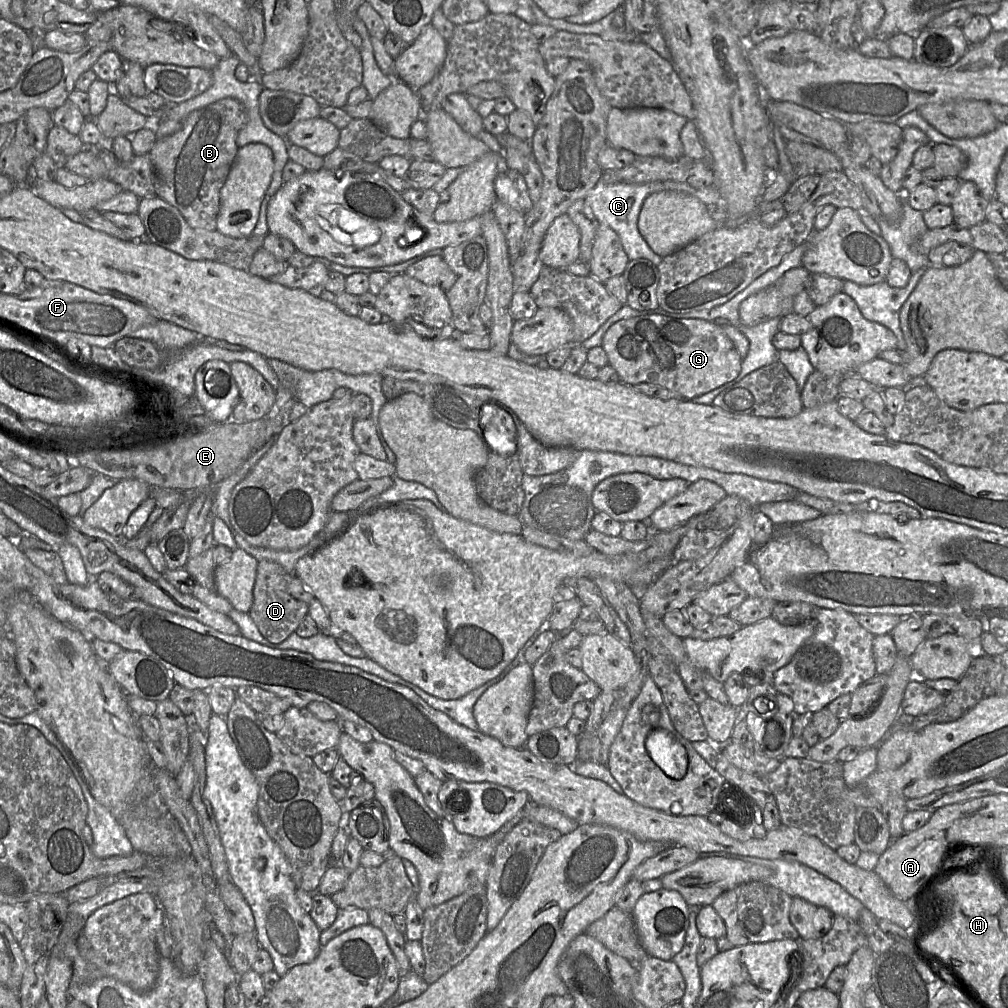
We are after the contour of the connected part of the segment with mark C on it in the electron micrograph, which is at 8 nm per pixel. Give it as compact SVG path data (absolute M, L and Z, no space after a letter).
M602 177L595 187L587 193L583 201L591 209L600 226L607 226L618 235L629 260L644 258L658 266L663 257L656 254L640 234L638 230L638 218L644 200L652 193L664 190L689 194L697 198L707 207L713 204L720 204L722 201L720 193L715 185L703 189L695 189L686 182L677 182L673 180L644 184L606 183L602 180Z

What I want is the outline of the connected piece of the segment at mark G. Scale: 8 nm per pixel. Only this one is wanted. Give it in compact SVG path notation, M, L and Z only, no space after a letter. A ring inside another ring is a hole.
M649 314L619 320L604 334L601 347L622 383L629 386L641 383L658 385L679 393L685 399L693 399L725 384L733 385L742 366L742 357L722 326L704 319Z

